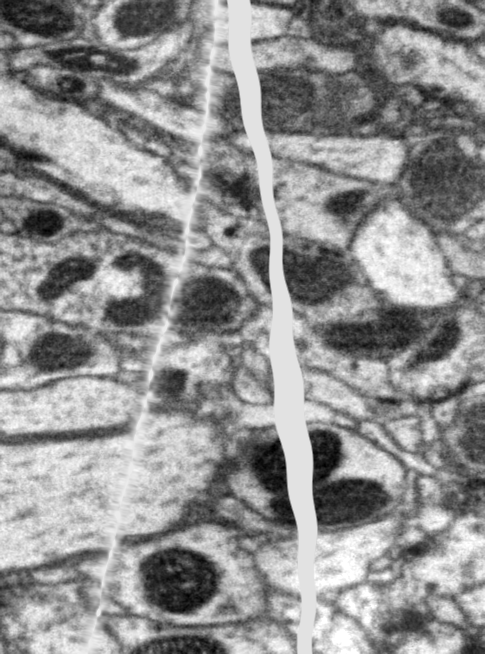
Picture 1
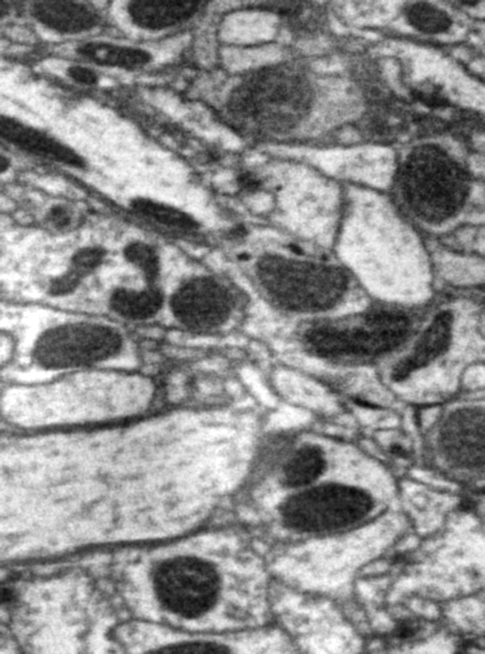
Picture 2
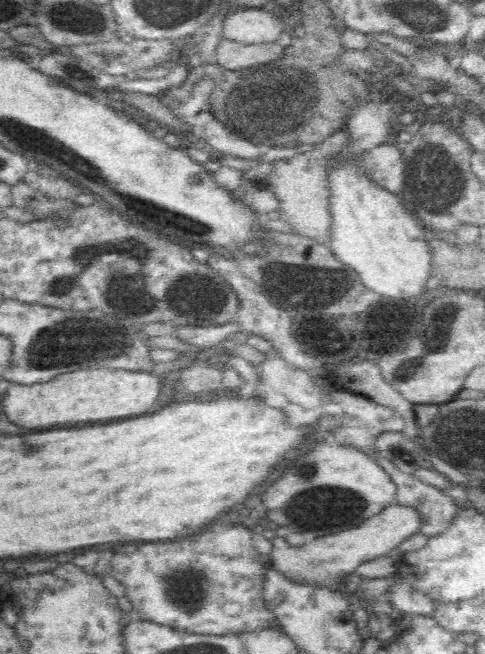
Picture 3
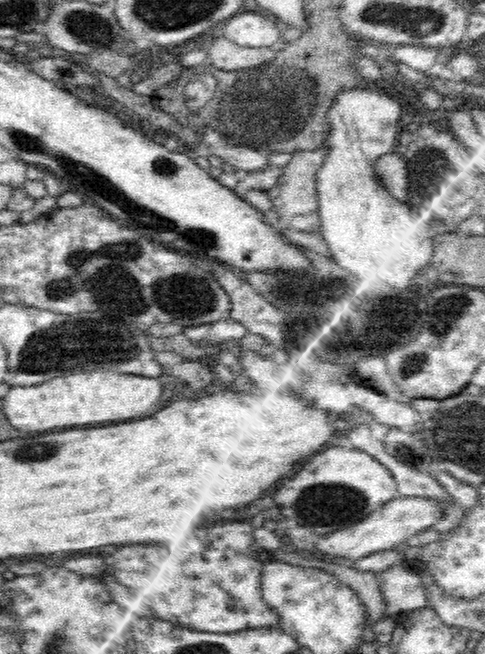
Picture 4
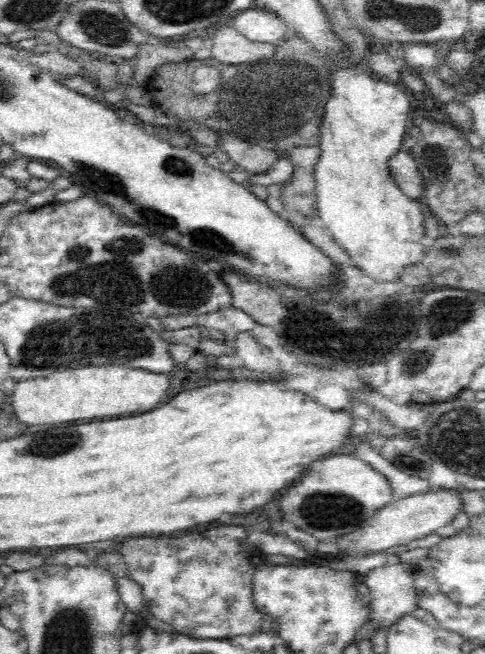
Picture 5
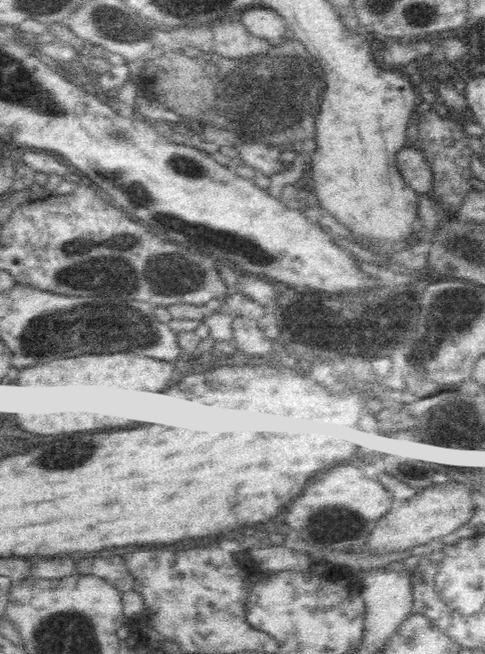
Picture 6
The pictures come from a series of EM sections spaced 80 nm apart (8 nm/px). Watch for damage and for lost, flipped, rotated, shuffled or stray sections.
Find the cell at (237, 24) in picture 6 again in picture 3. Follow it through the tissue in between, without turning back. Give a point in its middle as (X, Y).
(233, 57)

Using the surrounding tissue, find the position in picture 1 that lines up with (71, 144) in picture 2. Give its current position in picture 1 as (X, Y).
(56, 150)

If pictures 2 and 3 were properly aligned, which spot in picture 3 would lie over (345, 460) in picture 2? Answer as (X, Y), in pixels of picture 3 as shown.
(345, 460)

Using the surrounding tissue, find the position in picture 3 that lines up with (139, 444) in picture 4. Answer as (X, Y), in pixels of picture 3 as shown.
(142, 440)

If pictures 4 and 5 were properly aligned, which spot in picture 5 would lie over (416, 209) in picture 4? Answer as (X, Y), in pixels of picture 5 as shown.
(417, 203)

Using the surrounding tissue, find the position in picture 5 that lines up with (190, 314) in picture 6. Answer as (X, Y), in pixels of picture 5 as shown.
(189, 322)

